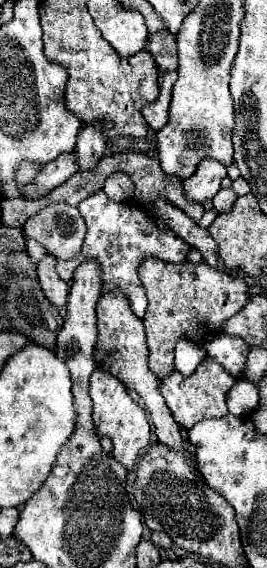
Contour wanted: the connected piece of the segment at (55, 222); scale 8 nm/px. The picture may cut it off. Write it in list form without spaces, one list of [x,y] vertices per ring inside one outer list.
[[[53,202],[39,210],[23,224],[27,238],[37,240],[59,260],[71,260],[79,256],[85,240],[85,220],[75,206],[65,202]]]

